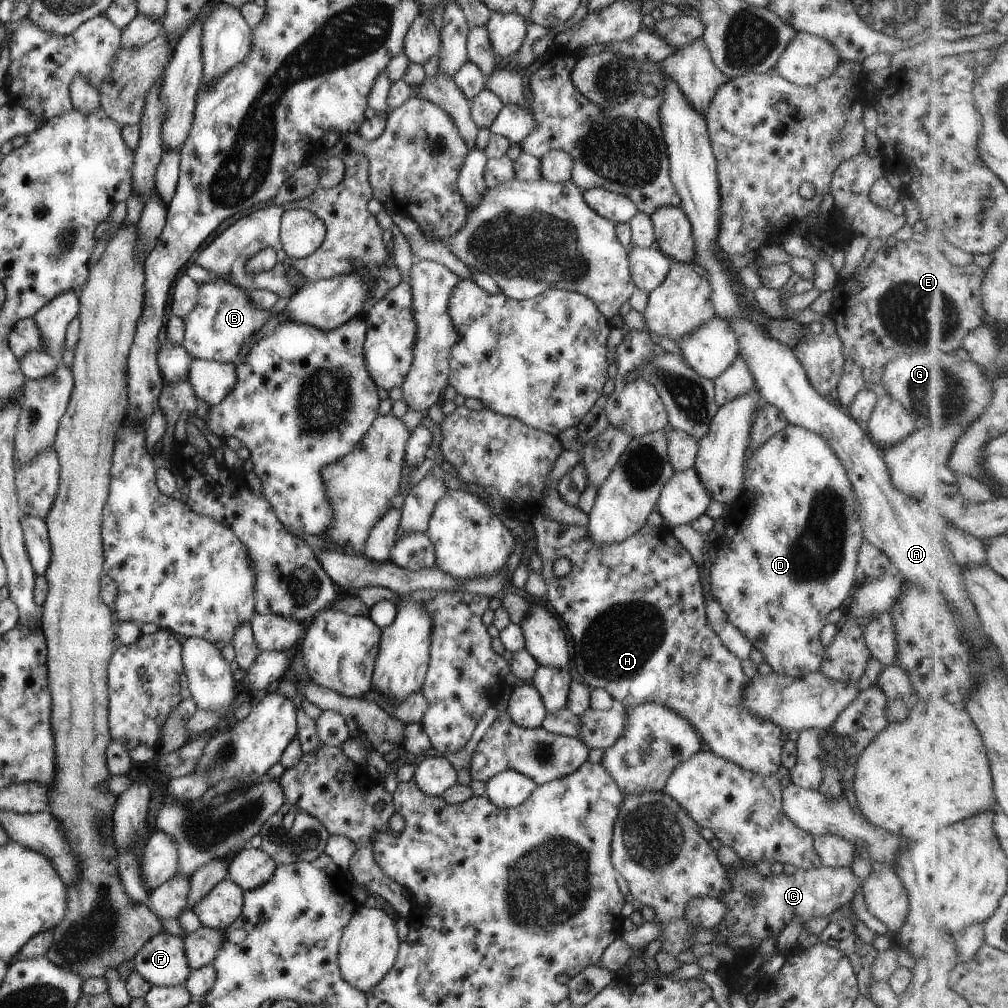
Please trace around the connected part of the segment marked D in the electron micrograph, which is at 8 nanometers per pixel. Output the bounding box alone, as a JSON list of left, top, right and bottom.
[709,423,864,677]

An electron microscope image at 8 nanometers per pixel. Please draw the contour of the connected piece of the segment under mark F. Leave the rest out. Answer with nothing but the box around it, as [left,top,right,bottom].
[131,929,190,986]

